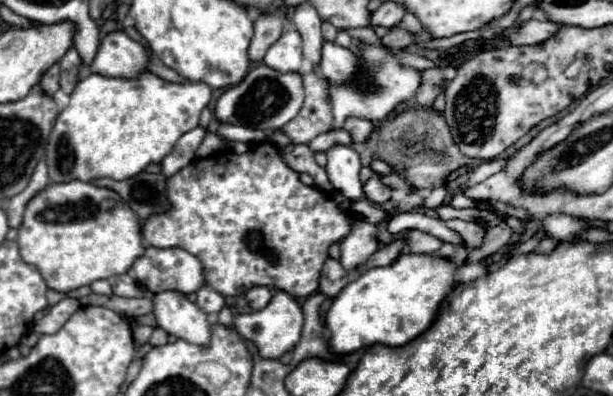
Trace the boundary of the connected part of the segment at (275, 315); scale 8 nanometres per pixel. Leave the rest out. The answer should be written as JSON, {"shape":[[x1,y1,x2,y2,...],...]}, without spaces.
{"shape":[[279,290,269,306,265,306,259,312,253,314,237,314,235,316,235,328,239,330,239,334,251,342,257,344,259,354,263,358,279,358,283,352,289,352,295,348,295,344,299,342,301,336,301,328,303,328,303,310,301,306,295,302,293,296,289,296,287,292]]}

